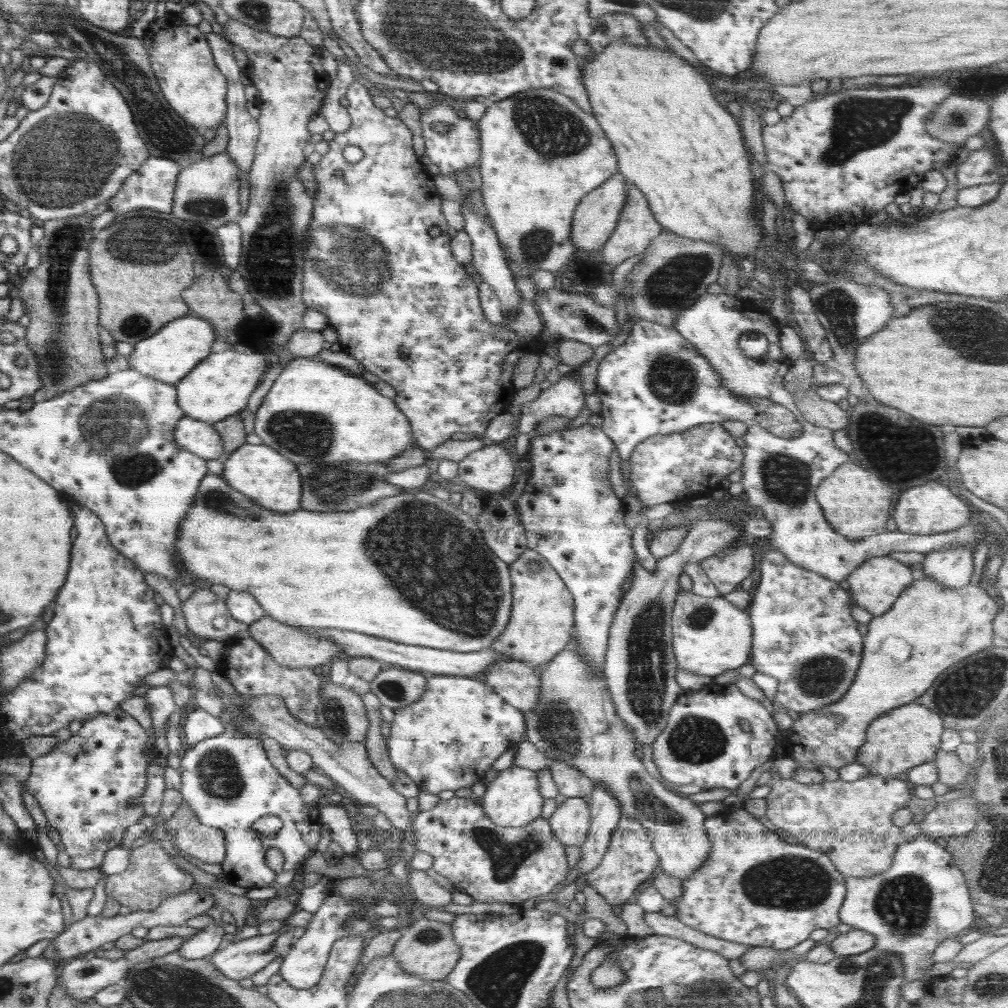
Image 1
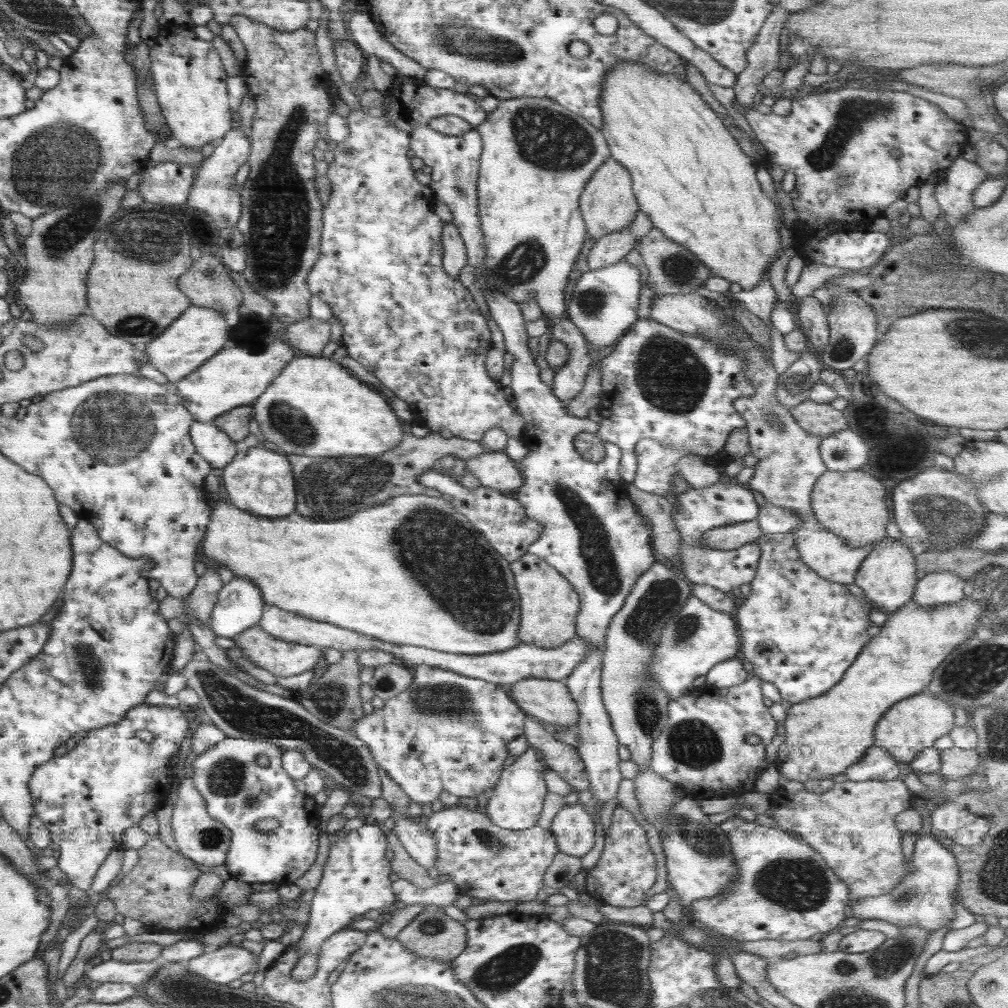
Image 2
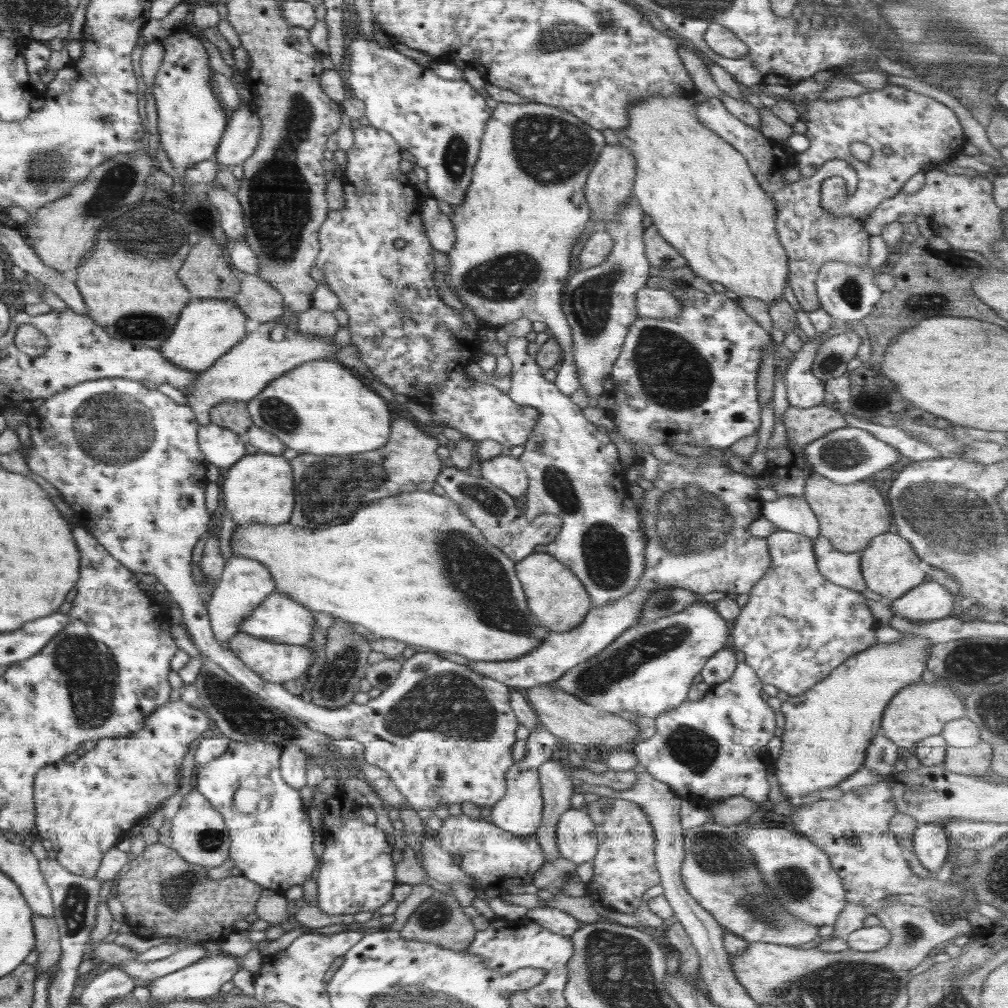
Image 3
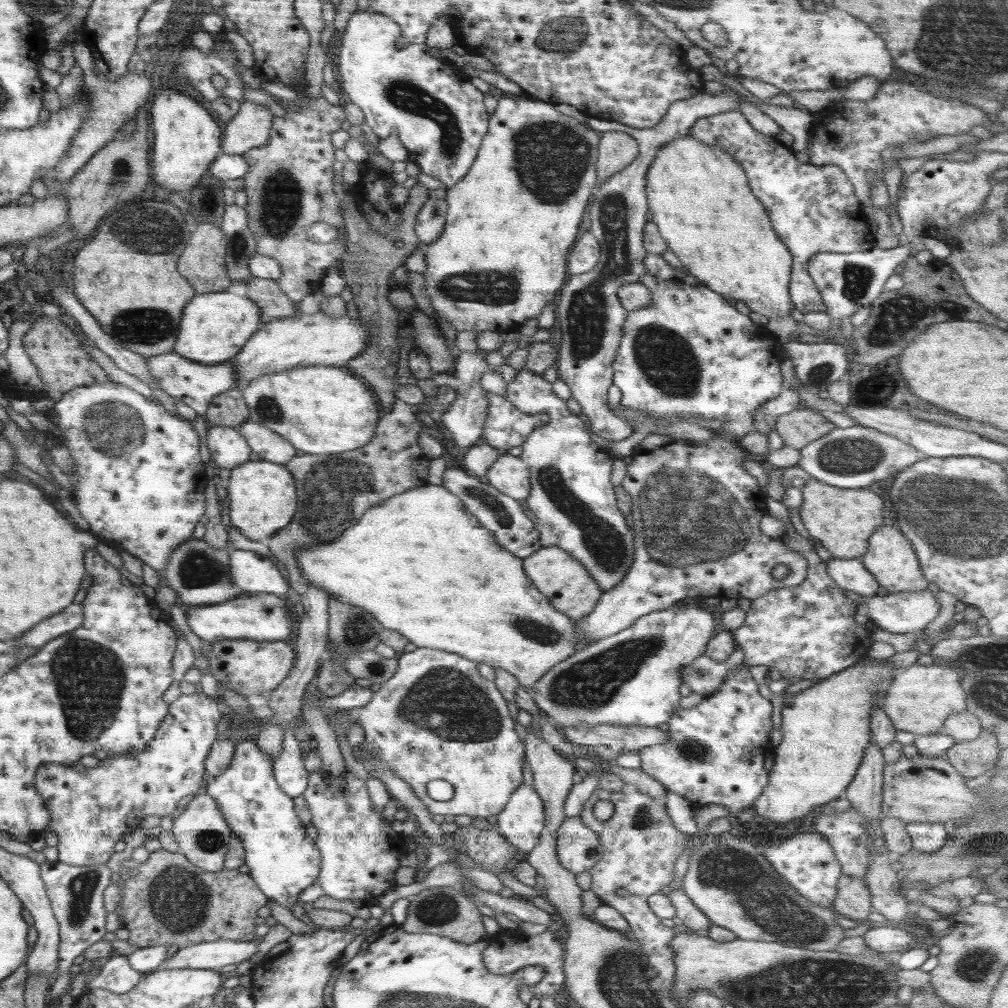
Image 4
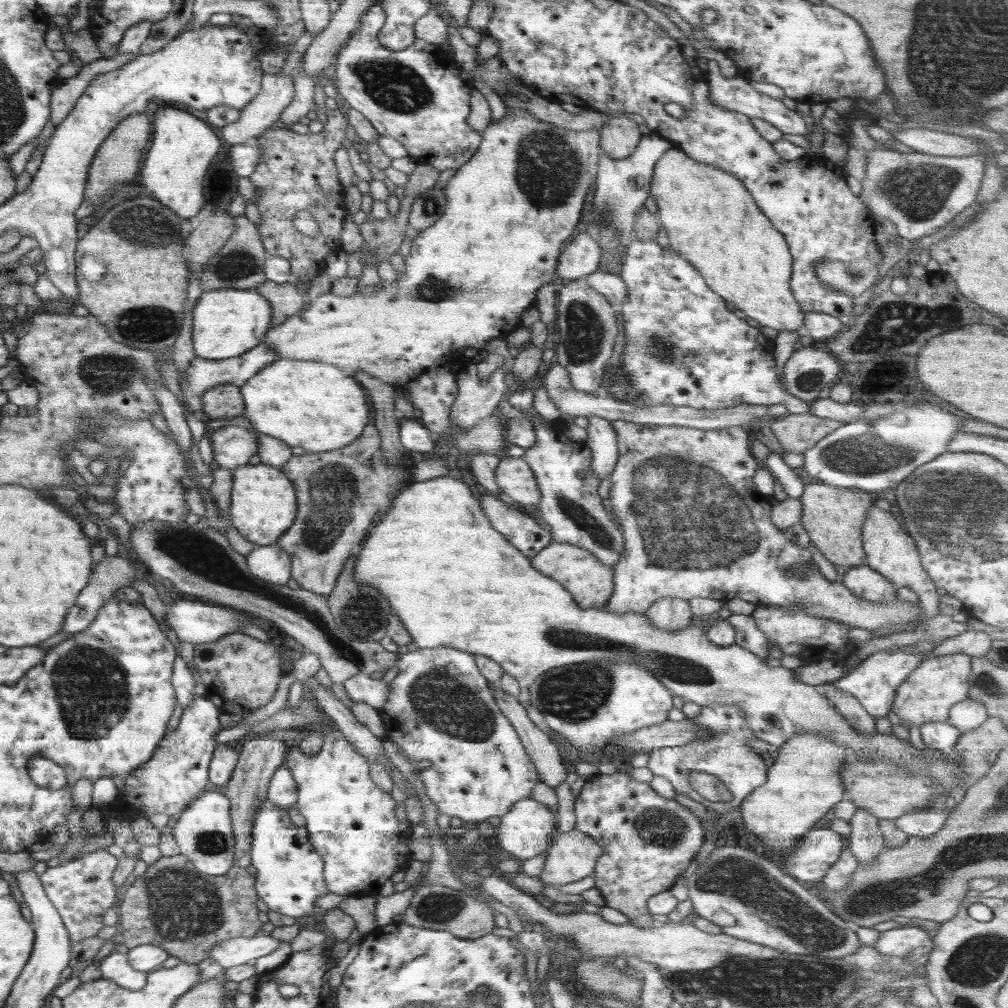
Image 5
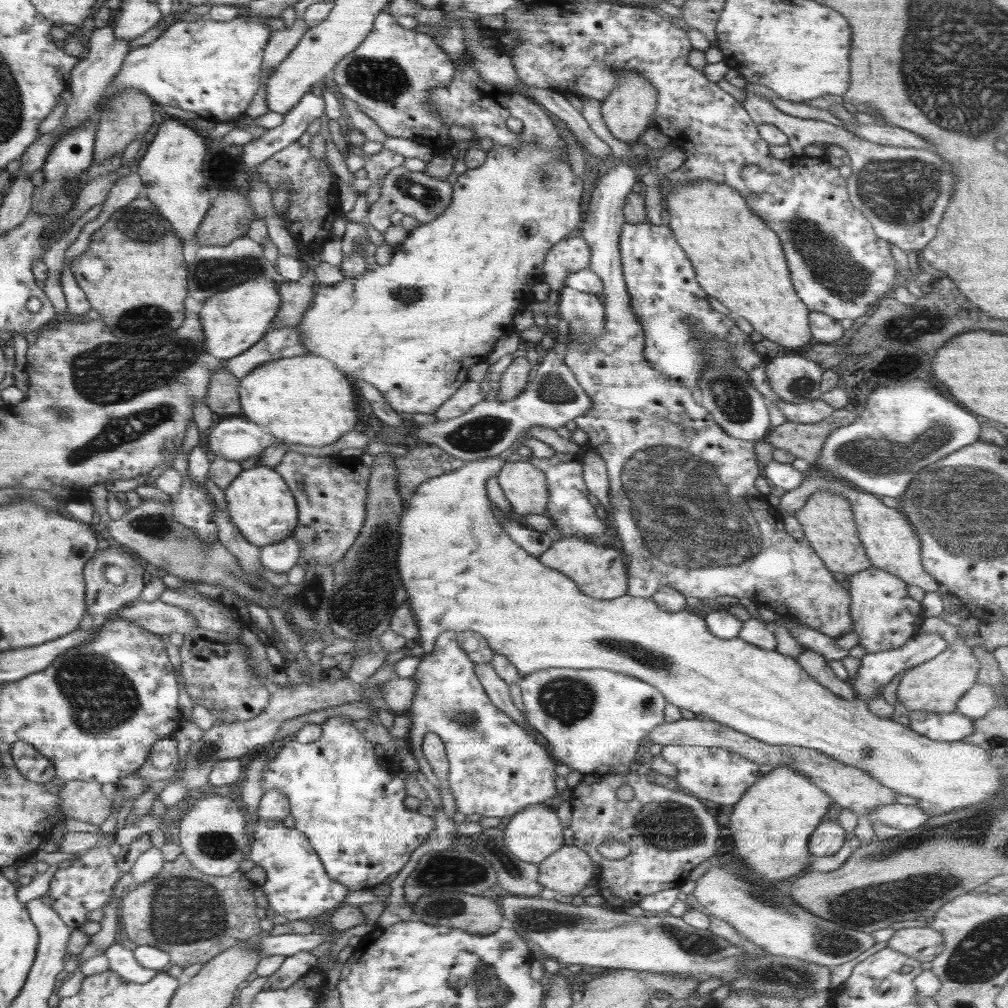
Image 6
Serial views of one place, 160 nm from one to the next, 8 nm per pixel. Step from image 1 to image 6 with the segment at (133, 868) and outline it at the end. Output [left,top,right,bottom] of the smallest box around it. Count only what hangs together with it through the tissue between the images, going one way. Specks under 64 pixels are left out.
[120,854,262,969]

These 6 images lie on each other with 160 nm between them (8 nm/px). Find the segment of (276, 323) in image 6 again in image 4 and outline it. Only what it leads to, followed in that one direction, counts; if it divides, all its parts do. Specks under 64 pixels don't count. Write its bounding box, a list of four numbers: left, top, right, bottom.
[245,278,299,324]

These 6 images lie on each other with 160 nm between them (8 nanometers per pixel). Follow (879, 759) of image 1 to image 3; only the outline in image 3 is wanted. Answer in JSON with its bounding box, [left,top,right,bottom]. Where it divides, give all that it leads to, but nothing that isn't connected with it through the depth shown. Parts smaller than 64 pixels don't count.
[881,677,965,748]

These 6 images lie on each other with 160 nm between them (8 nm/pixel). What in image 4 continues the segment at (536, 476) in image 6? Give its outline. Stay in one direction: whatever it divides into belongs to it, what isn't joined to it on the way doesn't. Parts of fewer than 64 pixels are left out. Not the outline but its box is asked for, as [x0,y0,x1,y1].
[486,452,530,500]

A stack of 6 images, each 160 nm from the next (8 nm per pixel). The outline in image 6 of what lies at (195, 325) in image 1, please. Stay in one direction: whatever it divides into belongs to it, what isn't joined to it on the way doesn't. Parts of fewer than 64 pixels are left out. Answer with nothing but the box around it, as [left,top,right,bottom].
[200,277,281,358]

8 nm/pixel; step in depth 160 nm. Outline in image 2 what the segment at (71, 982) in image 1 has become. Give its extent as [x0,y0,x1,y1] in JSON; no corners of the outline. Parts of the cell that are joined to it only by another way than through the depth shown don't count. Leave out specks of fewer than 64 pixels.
[84,960,164,986]

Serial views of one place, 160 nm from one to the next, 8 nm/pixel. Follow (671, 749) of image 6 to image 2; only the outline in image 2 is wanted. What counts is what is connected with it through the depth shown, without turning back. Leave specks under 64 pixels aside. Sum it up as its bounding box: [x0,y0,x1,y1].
[649,669,776,799]

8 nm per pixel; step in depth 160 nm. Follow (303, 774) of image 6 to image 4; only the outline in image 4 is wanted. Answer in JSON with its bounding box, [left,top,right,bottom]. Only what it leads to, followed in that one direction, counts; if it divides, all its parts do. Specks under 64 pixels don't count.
[303,769,409,906]

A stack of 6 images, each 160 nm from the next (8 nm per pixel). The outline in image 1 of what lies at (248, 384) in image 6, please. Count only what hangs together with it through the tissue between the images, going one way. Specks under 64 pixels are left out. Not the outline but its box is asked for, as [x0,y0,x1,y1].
[254,357,414,466]

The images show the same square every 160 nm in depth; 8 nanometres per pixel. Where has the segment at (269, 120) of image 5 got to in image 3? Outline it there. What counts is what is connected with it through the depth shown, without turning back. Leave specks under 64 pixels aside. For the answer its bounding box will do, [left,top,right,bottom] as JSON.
[213,106,261,166]

